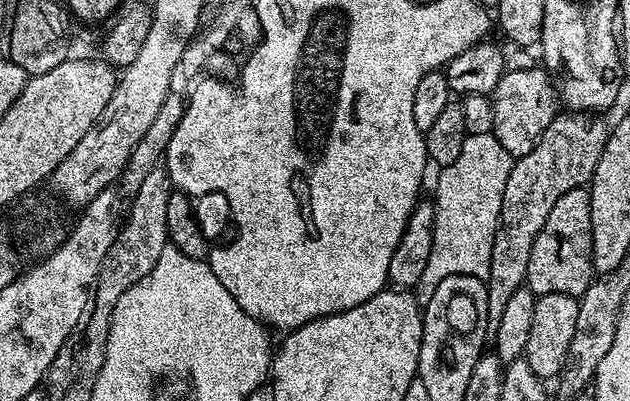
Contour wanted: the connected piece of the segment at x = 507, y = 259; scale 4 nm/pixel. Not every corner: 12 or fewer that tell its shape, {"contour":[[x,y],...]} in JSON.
{"contour":[[554,116],[513,160],[492,244],[487,336],[526,282],[552,205],[586,187],[602,117]]}

